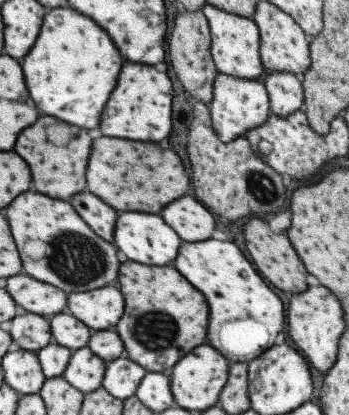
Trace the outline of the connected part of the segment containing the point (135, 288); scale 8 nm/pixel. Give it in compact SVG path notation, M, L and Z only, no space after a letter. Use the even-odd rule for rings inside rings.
M122 262L118 268L120 292L124 296L124 314L114 330L123 342L124 356L147 372L160 372L170 366L194 346L200 346L206 336L208 306L204 296L188 284L170 266L144 266L138 262ZM160 312L160 318L142 318L144 314ZM154 332L154 334L142 334ZM160 332L160 334L156 334Z

